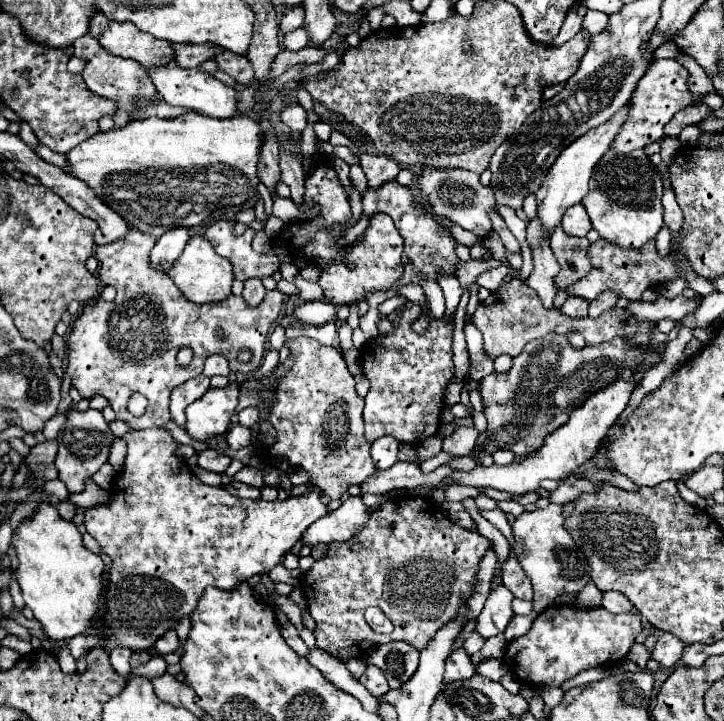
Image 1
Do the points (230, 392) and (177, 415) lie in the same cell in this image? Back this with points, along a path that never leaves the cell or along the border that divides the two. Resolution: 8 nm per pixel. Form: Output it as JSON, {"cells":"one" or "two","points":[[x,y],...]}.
{"cells":"two","points":[[186,429],[186,407],[189,404],[191,404],[191,402],[194,402],[195,400],[202,398],[203,394],[207,392],[207,390],[210,388]]}

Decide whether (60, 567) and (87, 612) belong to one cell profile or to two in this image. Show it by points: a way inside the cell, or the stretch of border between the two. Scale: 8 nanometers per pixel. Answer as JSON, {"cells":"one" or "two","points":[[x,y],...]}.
{"cells":"one","points":[[76,587]]}

